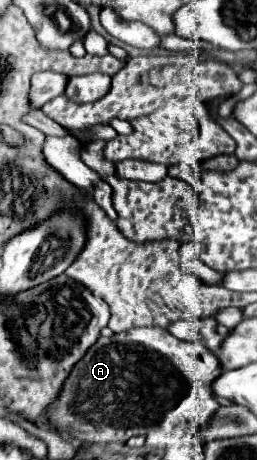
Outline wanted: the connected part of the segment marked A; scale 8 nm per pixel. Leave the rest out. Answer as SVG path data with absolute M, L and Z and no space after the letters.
M158 326L132 328L110 338L100 336L70 372L62 394L50 412L50 418L62 436L90 444L126 442L132 436L142 436L152 424L162 422L166 414L170 414L170 424L206 426L206 418L210 418L210 414L214 414L214 410L220 406L212 392L212 382L220 374L222 364L214 352L206 350L204 346L178 340L168 330Z

